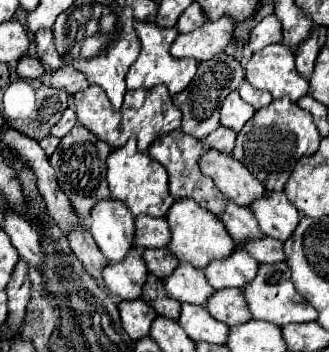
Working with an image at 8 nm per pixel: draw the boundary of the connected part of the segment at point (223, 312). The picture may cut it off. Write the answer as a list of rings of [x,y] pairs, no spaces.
[[[216,289],[210,303],[204,305],[210,315],[226,325],[238,325],[252,319],[240,289]]]

